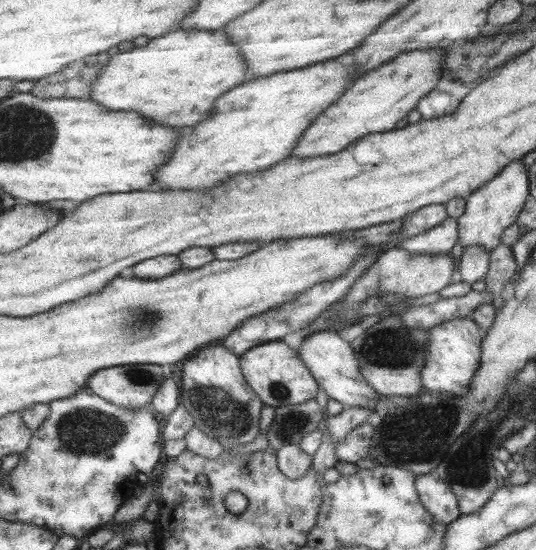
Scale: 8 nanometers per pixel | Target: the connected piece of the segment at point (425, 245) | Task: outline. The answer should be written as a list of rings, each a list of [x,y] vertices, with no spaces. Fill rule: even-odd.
[[[448,216],[438,226],[404,240],[400,247],[416,254],[450,253],[452,248],[456,246],[456,242],[458,242],[458,228],[458,218]]]

